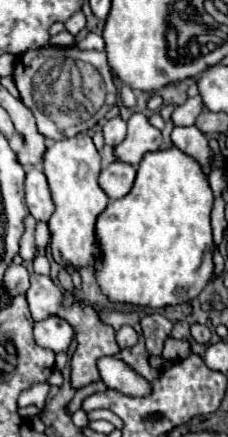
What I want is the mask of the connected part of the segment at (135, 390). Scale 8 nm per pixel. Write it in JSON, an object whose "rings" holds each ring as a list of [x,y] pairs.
{"rings":[[[101,357],[101,361],[97,361],[97,369],[109,389],[117,389],[131,397],[143,397],[151,391],[149,383],[141,375],[115,357]]]}

